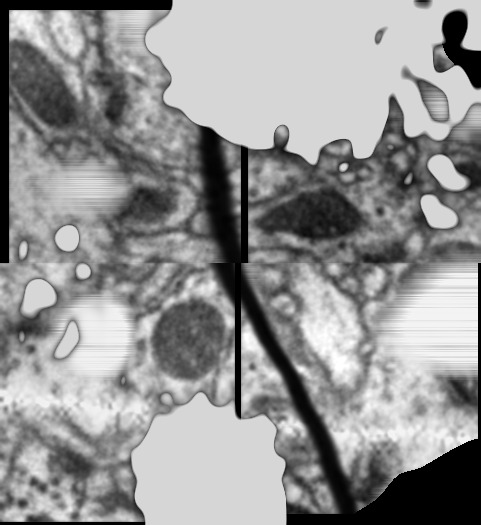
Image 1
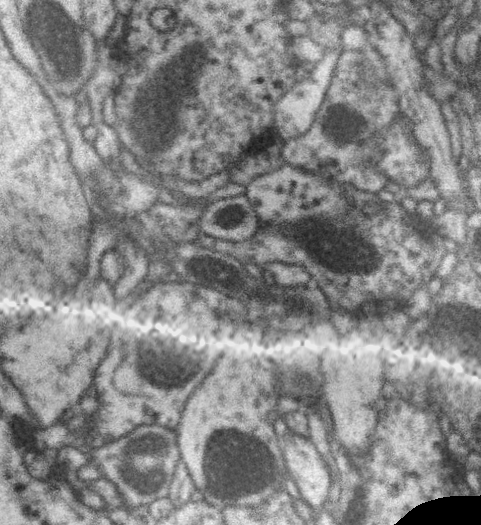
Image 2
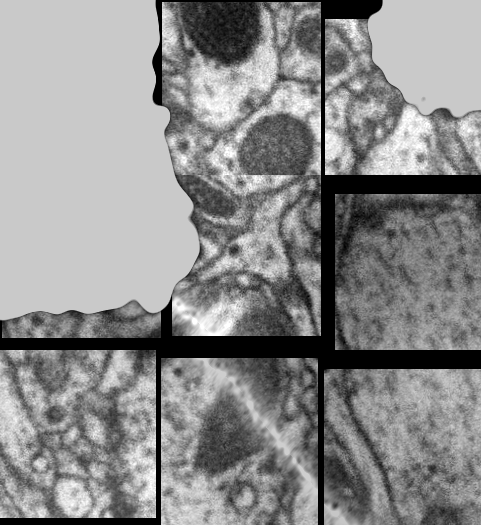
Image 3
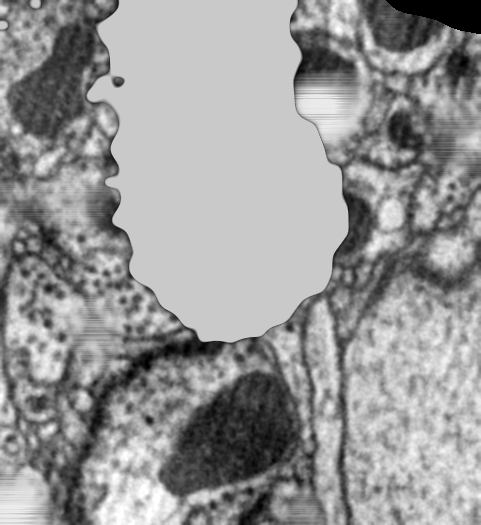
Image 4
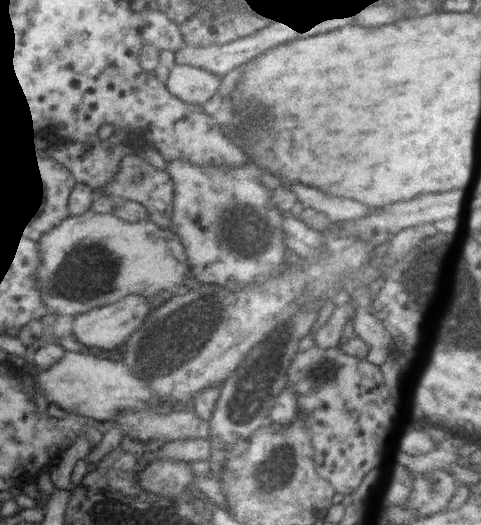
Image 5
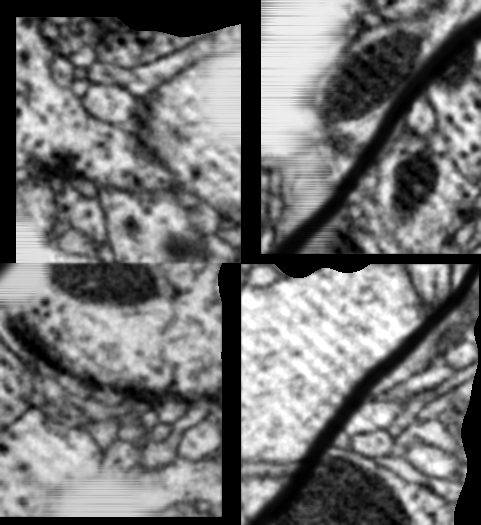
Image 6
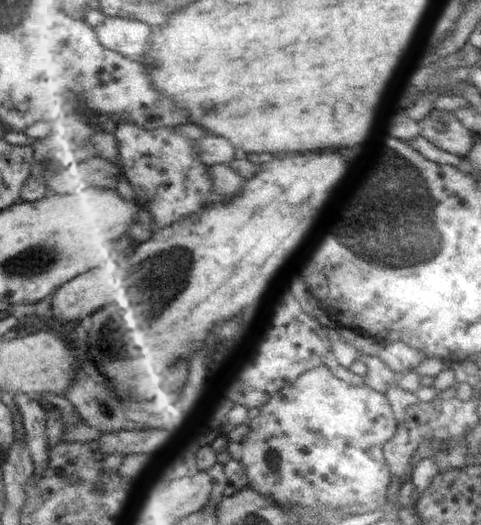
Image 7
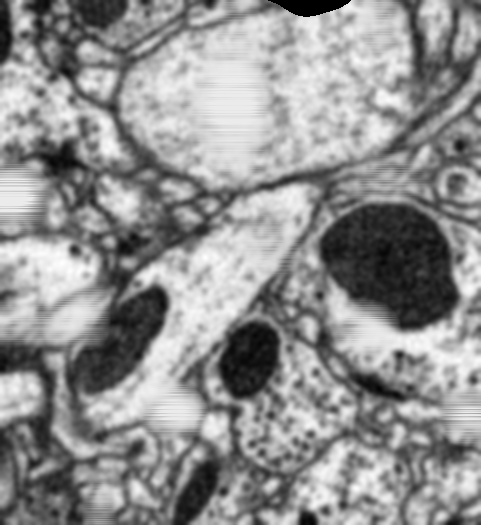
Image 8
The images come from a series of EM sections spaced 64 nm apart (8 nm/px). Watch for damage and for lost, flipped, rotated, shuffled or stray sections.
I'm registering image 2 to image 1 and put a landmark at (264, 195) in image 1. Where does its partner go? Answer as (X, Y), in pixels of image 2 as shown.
(293, 212)

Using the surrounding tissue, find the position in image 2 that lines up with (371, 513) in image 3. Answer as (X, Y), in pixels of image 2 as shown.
(18, 17)

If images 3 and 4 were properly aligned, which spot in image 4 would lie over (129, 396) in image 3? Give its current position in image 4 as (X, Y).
(116, 407)

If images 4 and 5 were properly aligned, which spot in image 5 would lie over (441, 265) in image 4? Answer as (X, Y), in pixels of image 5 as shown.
(263, 120)

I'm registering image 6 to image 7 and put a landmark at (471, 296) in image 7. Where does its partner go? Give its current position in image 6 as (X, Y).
(175, 338)

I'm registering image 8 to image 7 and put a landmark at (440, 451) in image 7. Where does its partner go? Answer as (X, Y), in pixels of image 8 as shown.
(455, 499)

